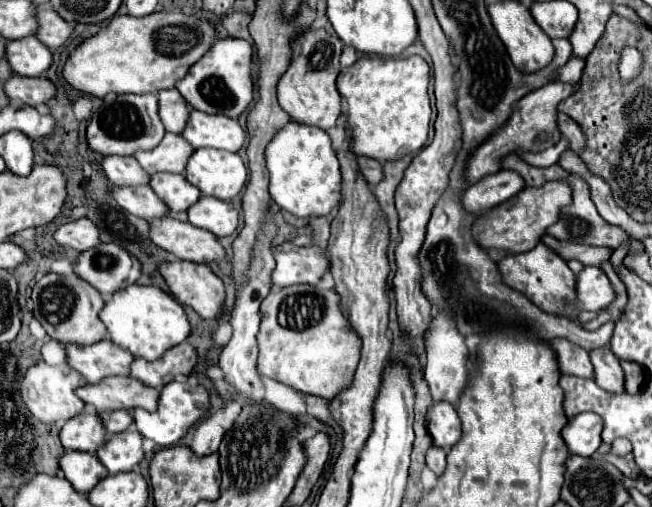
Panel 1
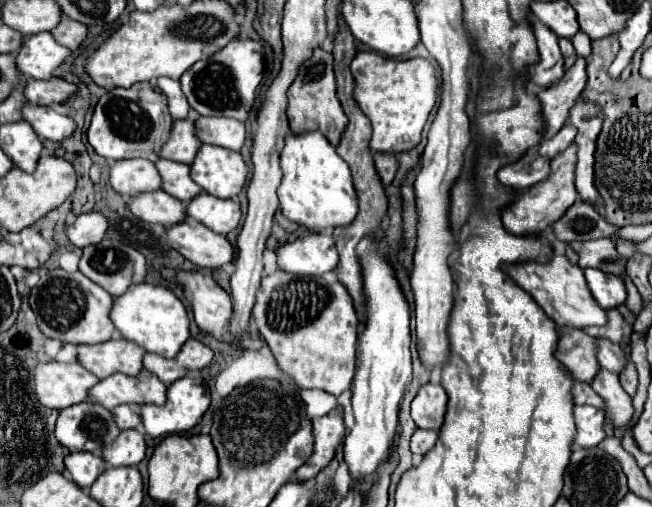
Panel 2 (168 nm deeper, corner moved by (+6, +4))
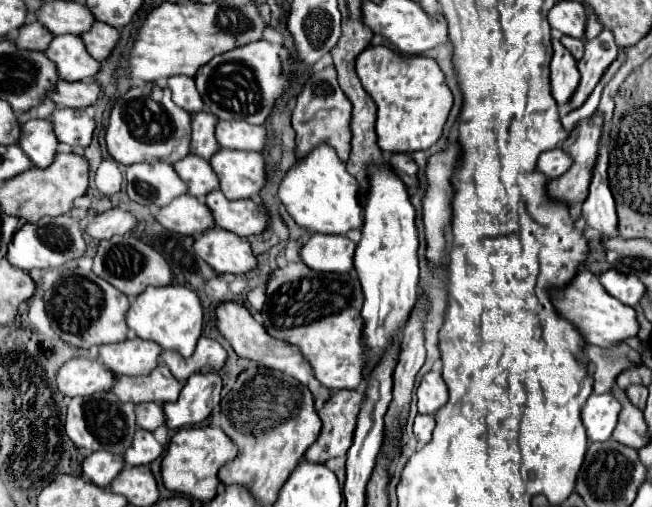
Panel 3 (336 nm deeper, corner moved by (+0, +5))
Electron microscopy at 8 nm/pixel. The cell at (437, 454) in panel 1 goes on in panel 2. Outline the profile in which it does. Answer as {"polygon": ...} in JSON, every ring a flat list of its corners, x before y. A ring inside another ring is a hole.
{"polygon":[[415,429,413,437,411,437,411,451,415,455,425,455,437,441,437,431,423,431,423,429]]}

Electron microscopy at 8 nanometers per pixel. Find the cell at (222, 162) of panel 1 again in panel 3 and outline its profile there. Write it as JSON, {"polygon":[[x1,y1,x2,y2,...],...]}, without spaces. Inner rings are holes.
{"polygon":[[219,148,209,160,219,178,219,190,229,200,251,198,265,184,265,158,261,152,239,152]]}

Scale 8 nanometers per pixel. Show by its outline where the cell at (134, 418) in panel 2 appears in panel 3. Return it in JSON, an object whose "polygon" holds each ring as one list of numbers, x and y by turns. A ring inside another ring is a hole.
{"polygon":[[155,402,137,404,135,406,135,418,137,418,139,428,145,428,145,430,153,432,157,426,163,424,163,408]]}

